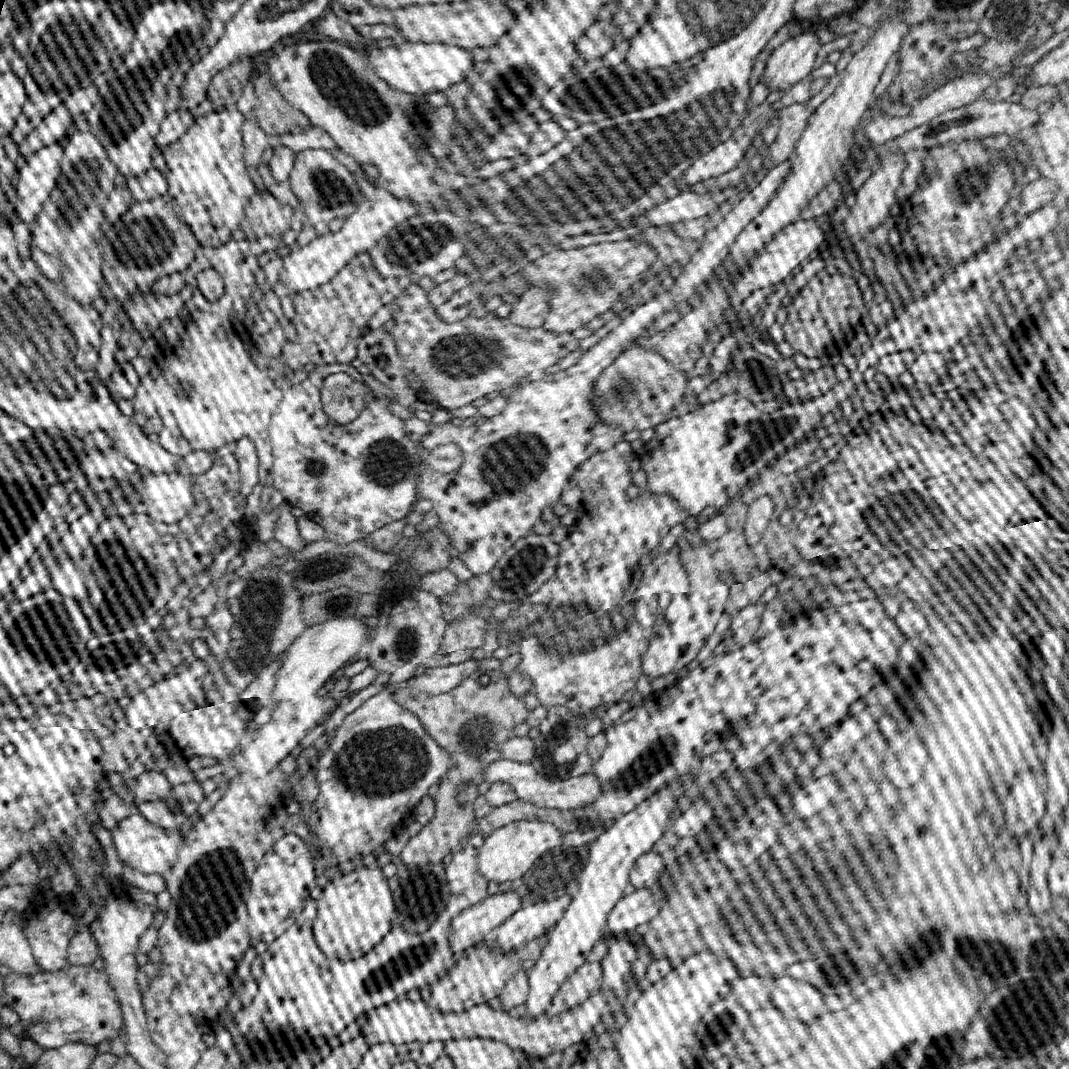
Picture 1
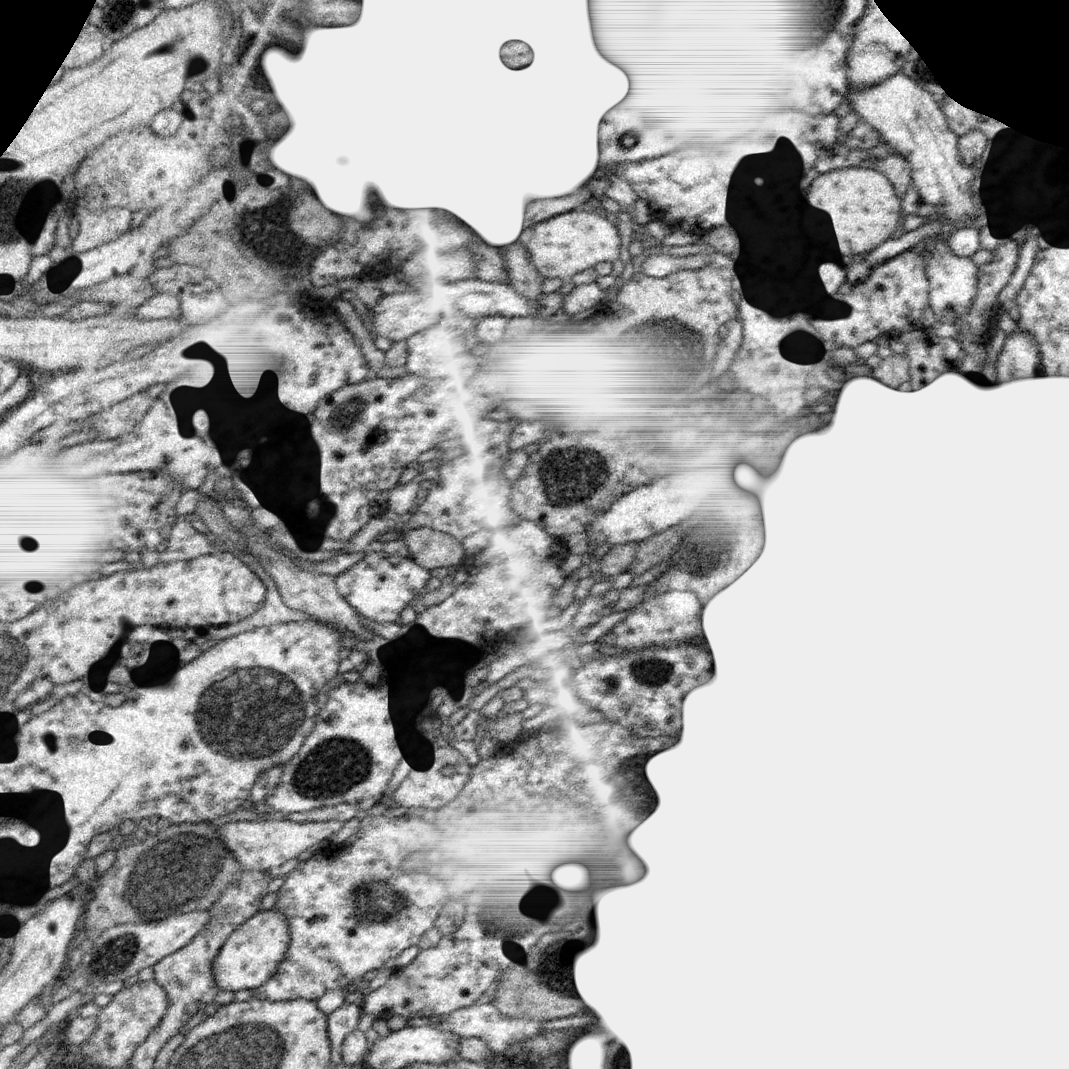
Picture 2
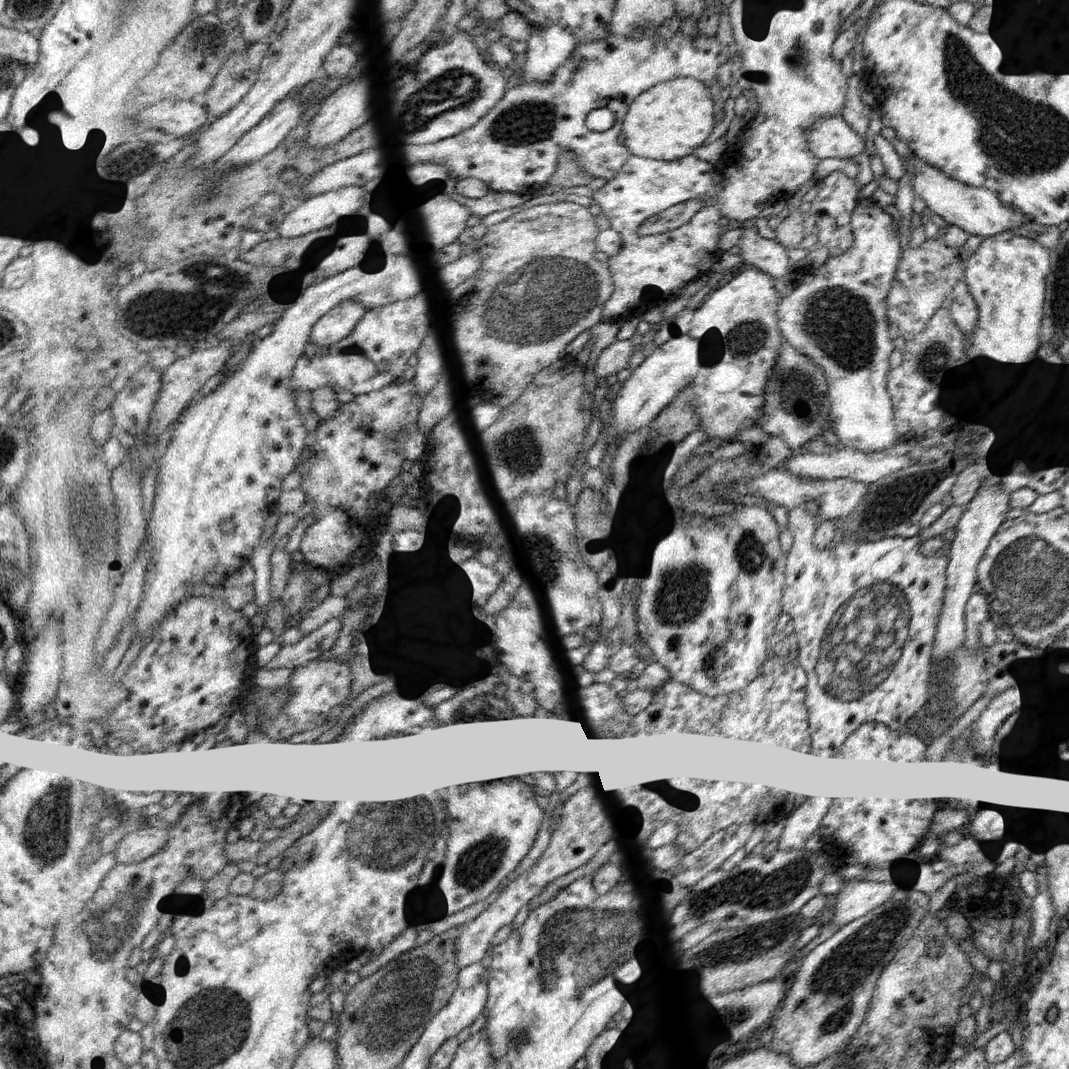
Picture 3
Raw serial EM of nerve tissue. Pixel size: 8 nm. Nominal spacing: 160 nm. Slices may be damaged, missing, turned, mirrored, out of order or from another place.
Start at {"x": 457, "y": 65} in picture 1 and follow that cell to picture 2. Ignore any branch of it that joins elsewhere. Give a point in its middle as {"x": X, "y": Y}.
{"x": 431, "y": 1044}

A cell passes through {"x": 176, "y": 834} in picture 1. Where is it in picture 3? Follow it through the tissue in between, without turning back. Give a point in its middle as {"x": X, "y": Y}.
{"x": 787, "y": 43}

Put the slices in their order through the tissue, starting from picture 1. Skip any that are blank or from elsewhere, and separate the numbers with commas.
1, 3, 2

